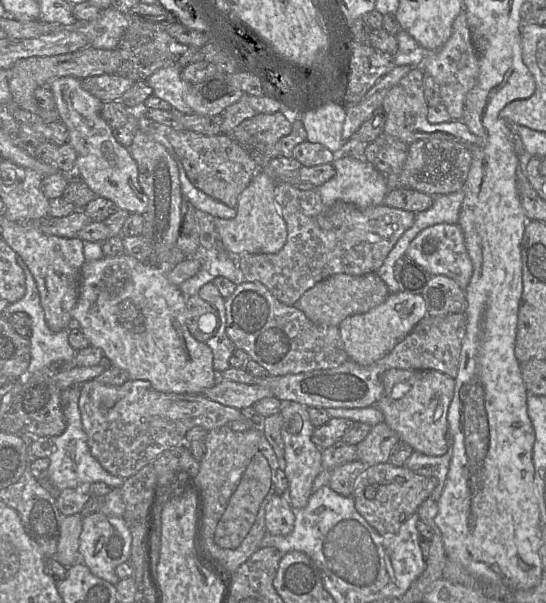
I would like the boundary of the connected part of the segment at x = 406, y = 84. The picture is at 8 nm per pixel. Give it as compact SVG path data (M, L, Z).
M414 67L399 83L385 96L382 109L386 114L384 133L410 145L422 139L446 139L464 145L469 151L470 147L479 147L479 138L469 130L463 120L451 120L439 124L431 124L427 119L428 103L424 96L423 78L425 72L421 67Z

